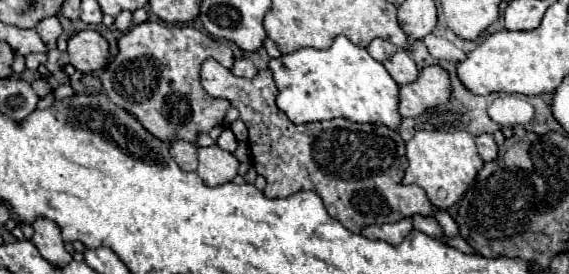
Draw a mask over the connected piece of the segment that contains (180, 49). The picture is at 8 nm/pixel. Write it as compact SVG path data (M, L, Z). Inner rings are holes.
M143 21L131 27L117 41L117 55L105 67L101 83L105 95L129 111L151 135L161 141L195 141L197 133L209 133L219 125L231 107L225 99L205 95L199 69L205 59L213 57L223 67L233 67L233 51L225 41L211 39L195 27L165 27L155 21Z

